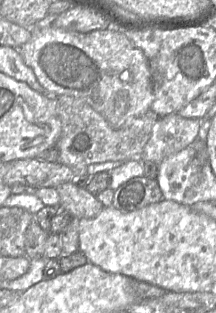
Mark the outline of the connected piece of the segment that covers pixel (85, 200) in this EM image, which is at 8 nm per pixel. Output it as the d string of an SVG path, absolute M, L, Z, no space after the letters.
M73 181L65 182L57 187L61 201L61 209L73 218L94 218L104 208L96 195Z

